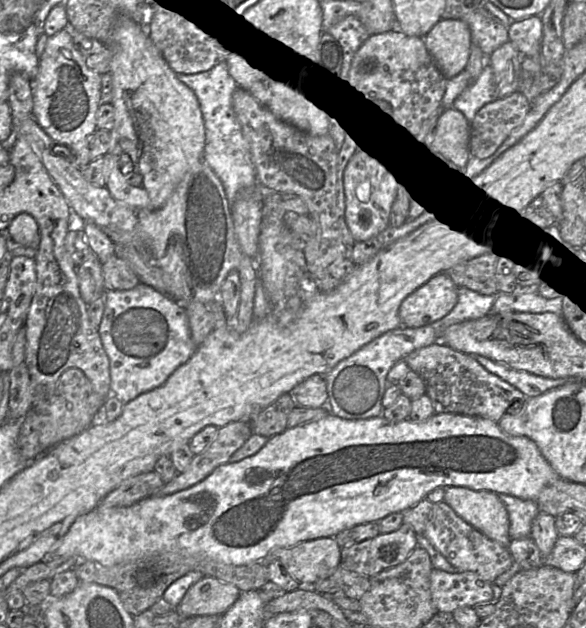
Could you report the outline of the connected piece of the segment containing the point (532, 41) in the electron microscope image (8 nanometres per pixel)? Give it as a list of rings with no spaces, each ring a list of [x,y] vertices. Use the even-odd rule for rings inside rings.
[[[539,16],[515,20],[508,26],[509,41],[522,56],[539,55],[542,33],[542,22]]]

